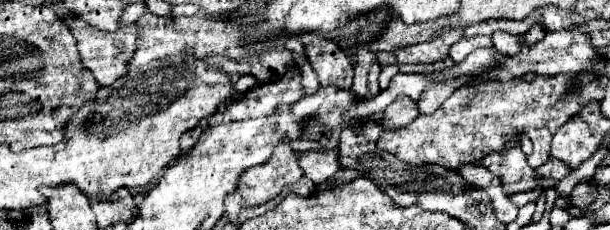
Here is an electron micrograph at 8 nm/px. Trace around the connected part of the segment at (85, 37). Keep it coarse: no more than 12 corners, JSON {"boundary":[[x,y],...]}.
{"boundary":[[75,20],[83,66],[99,86],[129,72],[137,24],[117,32]]}

